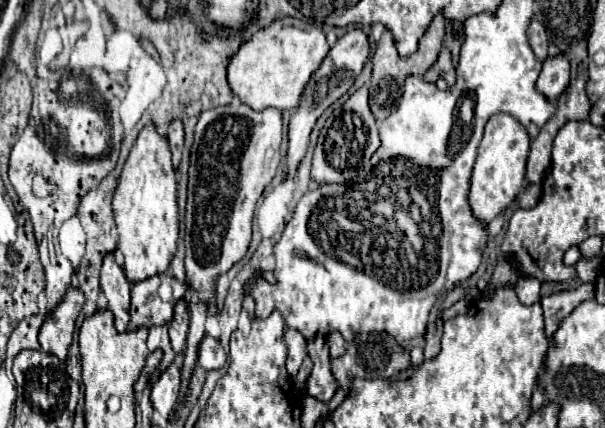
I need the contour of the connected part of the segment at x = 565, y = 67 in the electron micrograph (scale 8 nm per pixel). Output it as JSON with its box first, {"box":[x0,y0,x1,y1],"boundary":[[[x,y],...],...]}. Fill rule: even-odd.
{"box":[536,54,570,102],"boundary":[[[564,54],[552,56],[542,66],[542,72],[540,72],[538,80],[536,80],[536,90],[540,94],[544,94],[550,102],[556,102],[558,96],[564,92],[564,88],[570,82],[568,76],[570,76],[568,58]]]}

